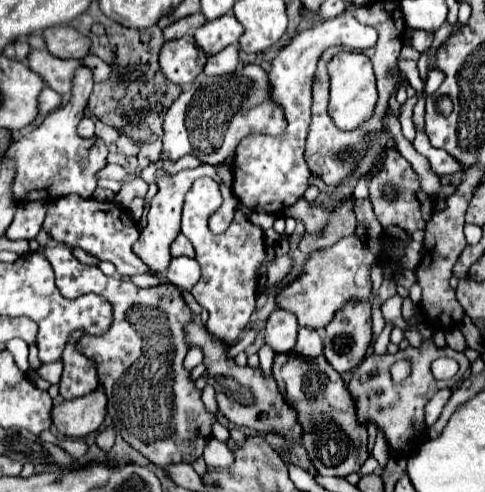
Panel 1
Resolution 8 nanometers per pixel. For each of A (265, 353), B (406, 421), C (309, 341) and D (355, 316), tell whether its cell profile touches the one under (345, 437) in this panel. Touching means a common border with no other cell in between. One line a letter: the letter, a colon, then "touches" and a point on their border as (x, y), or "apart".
A: touches (272, 364)
B: touches (354, 405)
C: touches (305, 357)
D: touches (331, 364)

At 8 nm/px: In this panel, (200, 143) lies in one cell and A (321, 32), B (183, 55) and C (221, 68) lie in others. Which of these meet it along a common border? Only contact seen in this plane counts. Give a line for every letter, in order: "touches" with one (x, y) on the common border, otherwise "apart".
A: touches (270, 103)
B: touches (193, 81)
C: touches (223, 75)

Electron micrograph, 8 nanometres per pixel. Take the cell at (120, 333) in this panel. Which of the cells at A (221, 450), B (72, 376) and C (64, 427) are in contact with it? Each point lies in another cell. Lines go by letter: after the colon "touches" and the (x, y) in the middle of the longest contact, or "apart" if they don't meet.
A: touches (205, 444)
B: touches (89, 360)
C: touches (106, 399)

